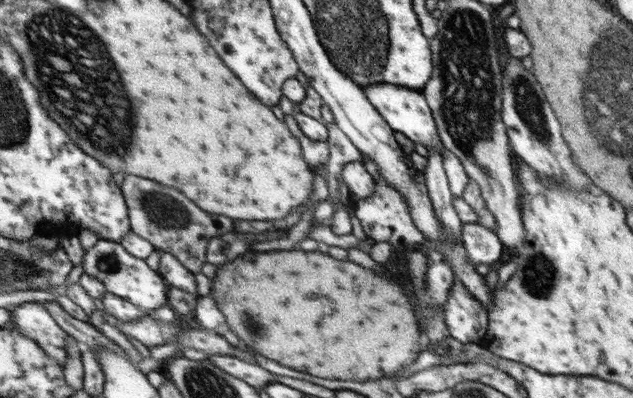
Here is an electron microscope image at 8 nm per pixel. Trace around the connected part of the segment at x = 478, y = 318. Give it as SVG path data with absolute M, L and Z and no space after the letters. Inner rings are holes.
M457 280L446 297L444 319L450 336L464 344L482 343L488 331L487 308Z

